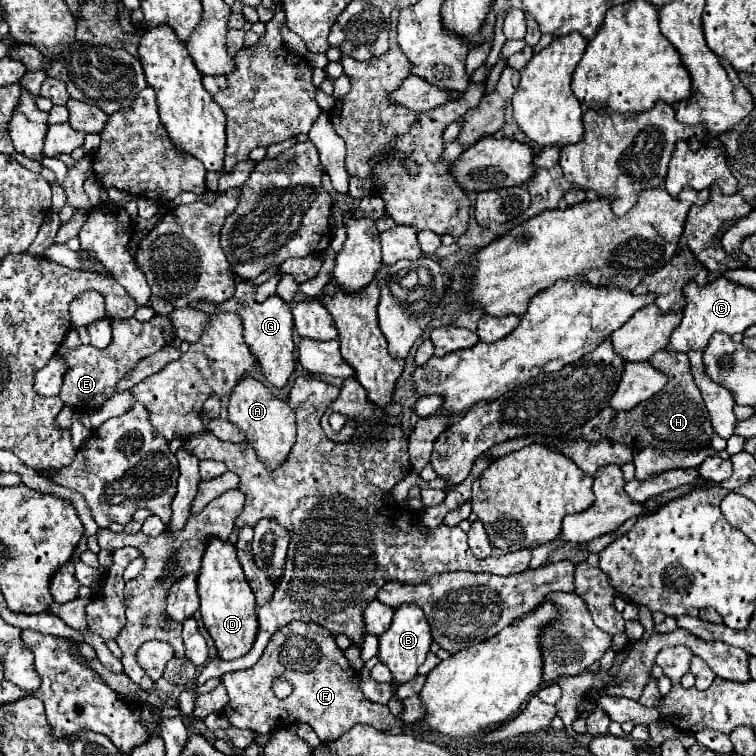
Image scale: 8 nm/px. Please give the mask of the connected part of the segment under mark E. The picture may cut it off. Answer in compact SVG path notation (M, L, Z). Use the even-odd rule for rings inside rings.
M155 314L151 322L139 322L135 318L129 318L129 320L113 320L111 326L113 326L113 342L105 350L95 350L93 346L79 346L75 350L67 346L59 346L57 356L61 356L67 364L67 372L63 374L63 386L59 392L63 404L75 406L81 412L99 408L105 400L109 400L115 394L117 382L129 370L133 370L141 358L151 356L165 346L163 330L169 330L173 334L173 326L169 324L169 318L161 314Z

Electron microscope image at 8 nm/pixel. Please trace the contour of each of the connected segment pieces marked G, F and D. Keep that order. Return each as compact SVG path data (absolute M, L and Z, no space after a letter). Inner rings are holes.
M239 280L235 296L231 300L227 300L225 304L214 305L207 302L192 302L190 306L208 314L213 314L216 309L239 314L241 320L243 320L245 342L249 344L251 354L257 356L257 362L261 366L263 376L275 388L283 388L287 384L289 376L295 370L295 344L293 344L293 318L291 318L291 310L287 306L287 302L283 302L279 296L271 296L263 304L257 304L253 300L253 294L255 294L255 286L247 284L247 280Z
M293 622L271 636L259 662L247 670L231 672L221 678L227 688L229 702L223 716L237 728L251 728L267 734L295 722L309 724L323 742L337 740L355 724L369 724L379 730L405 726L405 722L389 712L387 706L367 700L359 688L359 674L347 664L347 658L337 648L333 634L313 622ZM275 678L285 678L293 684L293 694L279 700L271 684Z
M213 538L207 544L197 582L199 582L203 624L215 642L219 658L235 660L239 656L245 656L251 650L251 644L255 642L255 632L259 630L259 622L257 622L255 596L245 580L235 546L231 542Z

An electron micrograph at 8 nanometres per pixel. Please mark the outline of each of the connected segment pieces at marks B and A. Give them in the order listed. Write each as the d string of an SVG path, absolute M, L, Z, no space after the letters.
M403 604L403 606L395 608L393 624L389 626L387 632L383 632L379 636L379 658L393 672L395 684L409 682L417 676L417 668L425 662L425 656L429 652L431 642L433 642L433 638L431 638L429 622L417 604Z
M245 378L233 388L227 406L227 418L245 432L247 442L257 452L259 460L263 460L269 468L279 468L295 444L295 412L287 402L275 398L259 380Z

